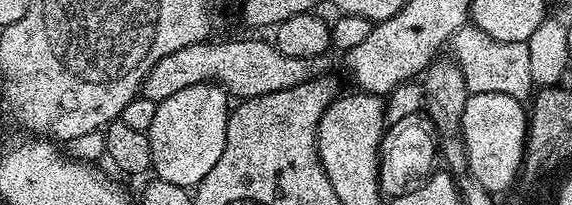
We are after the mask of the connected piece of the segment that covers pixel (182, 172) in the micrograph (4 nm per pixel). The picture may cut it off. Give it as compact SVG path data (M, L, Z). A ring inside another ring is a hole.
M213 83L184 87L184 91L176 91L176 95L168 95L168 99L157 102L156 116L152 118L152 127L149 131L153 176L159 181L176 183L185 189L198 186L204 175L208 175L208 171L216 167L220 154L224 152L231 108L226 90Z

